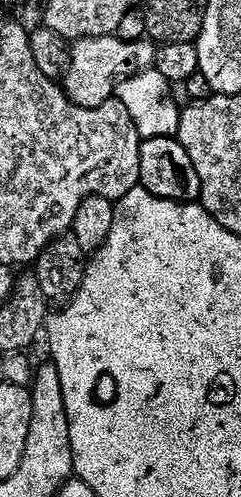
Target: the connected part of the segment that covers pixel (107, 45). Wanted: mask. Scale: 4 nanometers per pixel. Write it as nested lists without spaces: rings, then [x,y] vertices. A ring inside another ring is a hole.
[[[115,35],[96,39],[81,39],[71,47],[71,64],[61,83],[72,103],[85,109],[97,109],[116,94],[119,84],[132,79],[140,71],[150,71],[155,66],[156,44],[144,37],[133,41],[121,41]]]

